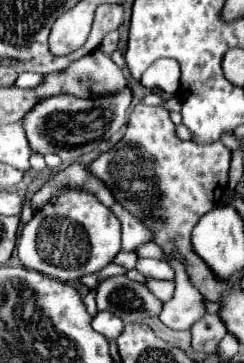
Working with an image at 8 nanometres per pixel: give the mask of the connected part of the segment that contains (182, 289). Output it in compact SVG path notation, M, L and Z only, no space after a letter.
M155 243L143 245L139 249L139 255L141 257L155 255L157 259L163 259L173 267L175 295L167 303L163 303L163 323L175 331L191 329L191 325L205 315L205 303L203 303L203 295L187 279L187 271L185 271L183 261L175 259L175 257L167 257L163 253L163 249L159 249Z

